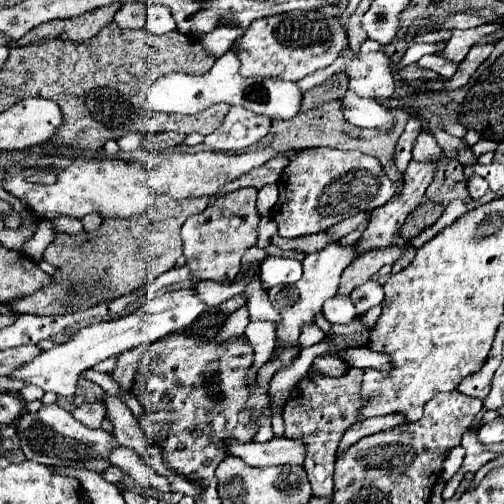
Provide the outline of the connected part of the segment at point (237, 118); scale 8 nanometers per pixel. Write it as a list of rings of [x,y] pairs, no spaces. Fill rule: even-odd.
[[[231,107],[231,111],[227,113],[223,125],[219,127],[219,131],[215,131],[215,133],[205,137],[205,145],[213,147],[213,149],[219,149],[219,151],[241,151],[245,147],[255,145],[261,137],[265,137],[269,133],[269,127],[271,127],[271,119],[269,117],[251,113],[245,107]]]

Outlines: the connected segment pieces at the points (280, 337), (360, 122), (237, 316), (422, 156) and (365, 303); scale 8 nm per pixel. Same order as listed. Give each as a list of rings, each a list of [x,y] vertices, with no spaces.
[[[337,241],[329,243],[327,247],[323,247],[321,251],[317,253],[311,253],[303,259],[303,277],[297,281],[297,283],[291,283],[291,285],[279,285],[279,287],[273,287],[269,289],[269,299],[271,303],[277,307],[277,311],[281,313],[283,321],[277,323],[277,341],[283,343],[283,341],[291,341],[293,345],[299,347],[297,339],[299,339],[299,333],[301,333],[301,325],[303,323],[311,323],[315,313],[321,311],[323,307],[323,301],[325,299],[331,299],[337,295],[337,287],[339,287],[339,279],[345,271],[345,267],[359,255],[357,247],[351,245],[351,247],[341,247]]]
[[[347,89],[339,99],[343,119],[361,129],[389,131],[395,125],[391,111],[375,97],[359,97],[353,89]]]
[[[243,305],[241,309],[237,309],[235,313],[231,313],[231,315],[227,317],[227,321],[225,321],[225,325],[221,327],[221,331],[219,331],[217,337],[219,337],[219,339],[229,339],[229,337],[233,337],[233,335],[243,335],[247,323],[249,323],[249,311],[247,311],[247,305]]]
[[[421,133],[415,147],[413,147],[413,159],[415,161],[431,161],[431,163],[437,163],[437,161],[445,161],[447,155],[443,153],[443,149],[437,145],[435,137],[431,133]]]
[[[367,281],[353,289],[351,299],[353,299],[357,313],[365,313],[367,309],[383,303],[383,287],[377,281]]]

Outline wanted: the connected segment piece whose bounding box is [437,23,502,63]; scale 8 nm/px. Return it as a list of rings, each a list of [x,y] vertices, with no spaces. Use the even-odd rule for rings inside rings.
[[[501,23],[482,24],[475,29],[467,29],[467,31],[455,31],[453,37],[449,39],[449,43],[445,45],[445,51],[437,53],[439,57],[451,61],[451,63],[461,63],[467,55],[467,51],[481,39],[484,35],[497,32],[501,29]]]

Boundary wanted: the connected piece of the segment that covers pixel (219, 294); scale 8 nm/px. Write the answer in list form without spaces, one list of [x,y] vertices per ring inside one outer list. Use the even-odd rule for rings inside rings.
[[[259,267],[257,269],[249,269],[243,273],[241,281],[237,283],[217,283],[217,281],[201,281],[197,283],[197,289],[199,289],[199,297],[203,297],[203,301],[209,305],[209,307],[217,307],[221,305],[223,301],[231,299],[233,295],[237,293],[243,293],[245,287],[255,279],[255,277],[261,277],[261,271]]]

